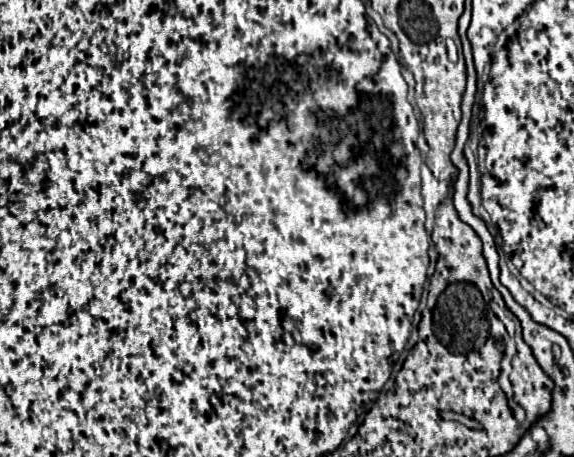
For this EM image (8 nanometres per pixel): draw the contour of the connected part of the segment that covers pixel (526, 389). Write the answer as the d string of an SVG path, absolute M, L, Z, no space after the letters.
M515 336L517 354L513 356L510 381L515 388L515 398L519 406L527 412L525 430L551 408L551 392L553 392L553 380L539 368L531 348L525 344L525 340Z

